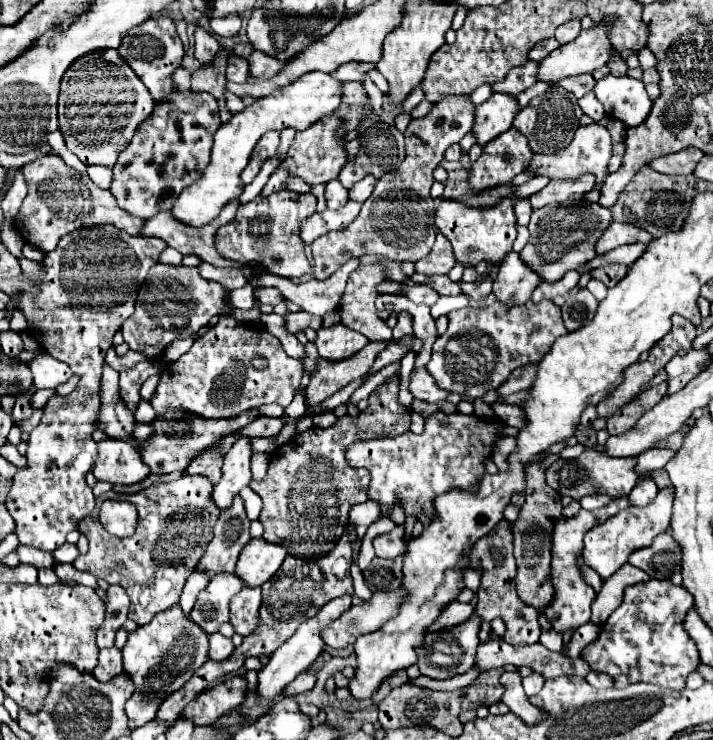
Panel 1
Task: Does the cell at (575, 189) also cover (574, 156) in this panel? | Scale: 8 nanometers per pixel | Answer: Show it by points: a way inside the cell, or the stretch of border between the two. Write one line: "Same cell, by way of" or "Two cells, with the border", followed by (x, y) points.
Two cells, with the border (552, 180), (578, 180), (585, 174), (593, 174), (597, 179), (597, 185), (594, 188), (594, 190), (589, 192), (584, 197), (583, 201)

